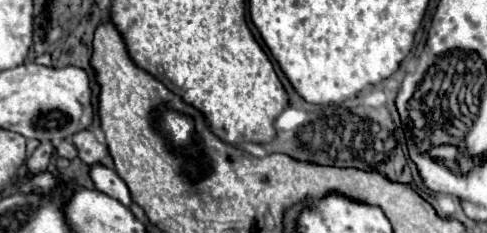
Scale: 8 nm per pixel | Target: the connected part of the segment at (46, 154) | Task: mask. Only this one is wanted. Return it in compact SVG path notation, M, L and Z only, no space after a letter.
M51 142L41 144L41 146L33 152L33 156L29 158L27 168L29 168L31 172L41 172L41 170L47 168L47 164L51 162L51 158L53 158L53 144L51 144Z

